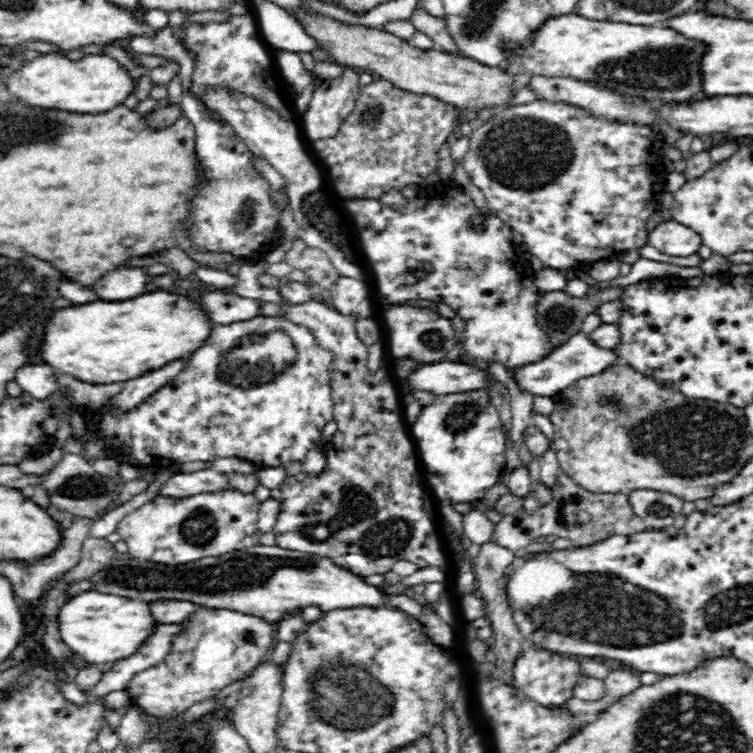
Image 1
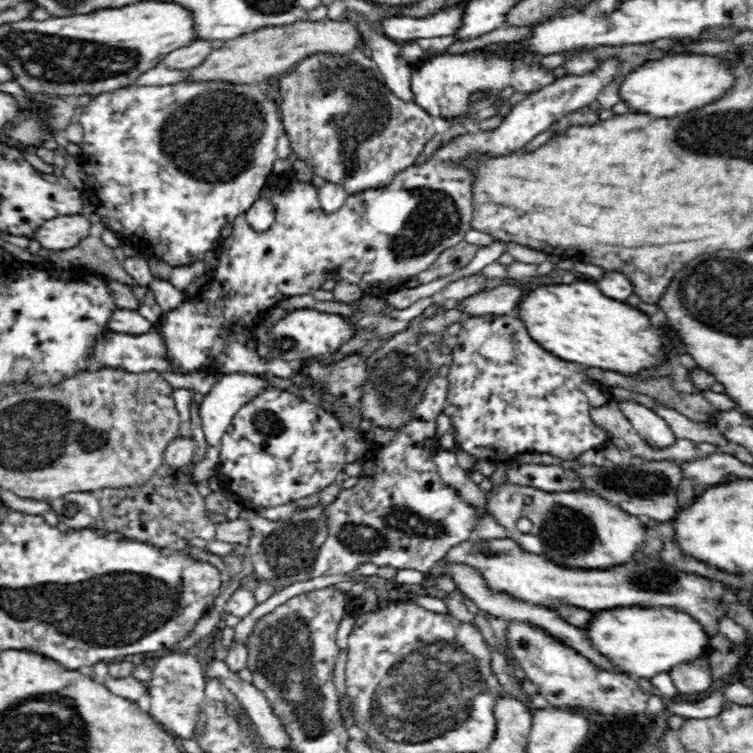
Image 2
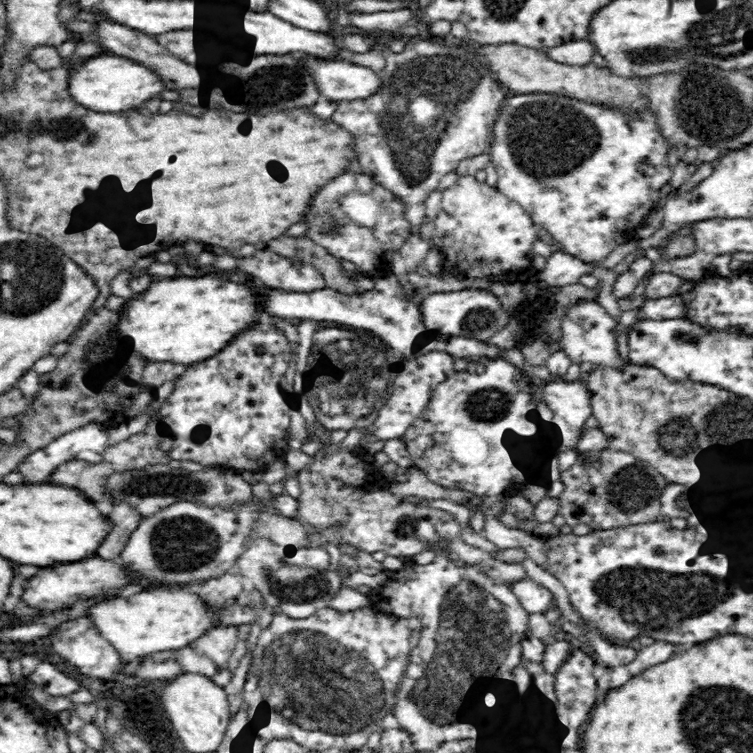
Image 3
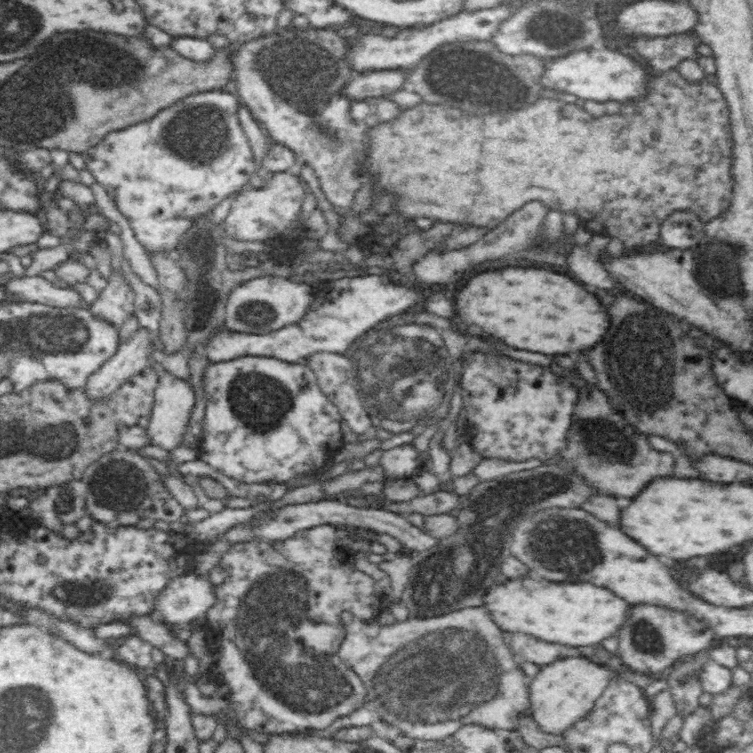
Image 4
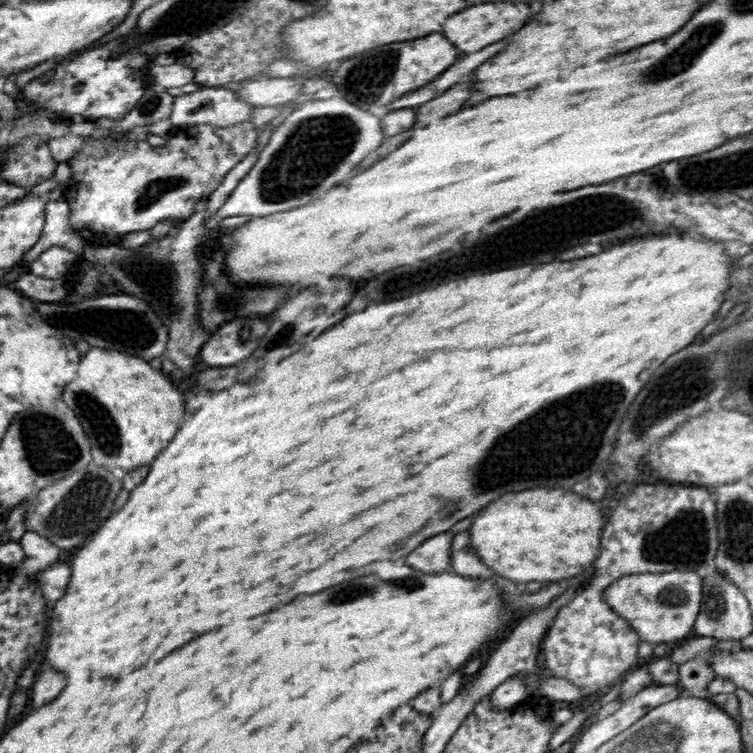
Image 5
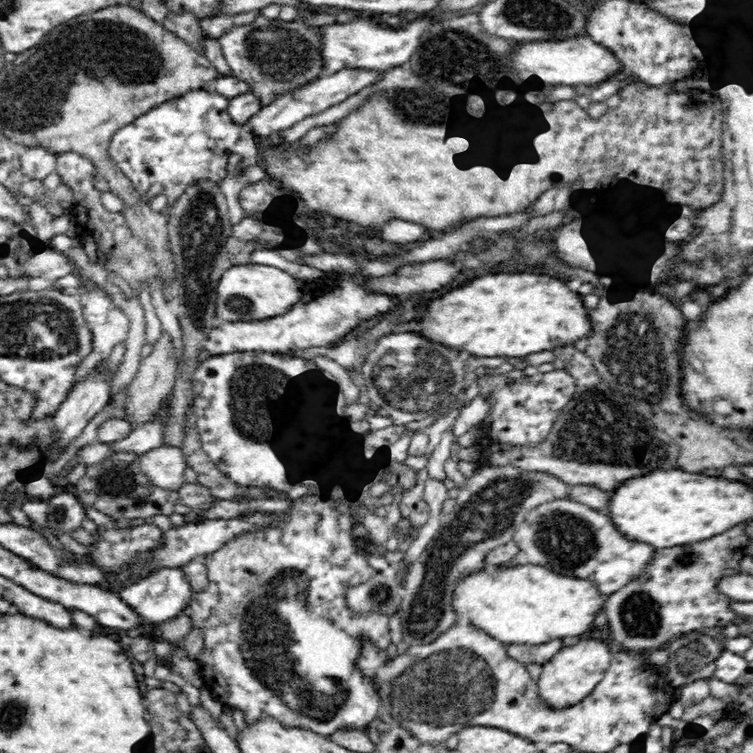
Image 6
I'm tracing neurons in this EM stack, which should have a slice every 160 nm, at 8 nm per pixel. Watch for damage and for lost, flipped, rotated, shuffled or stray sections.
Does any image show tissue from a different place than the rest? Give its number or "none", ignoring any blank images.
5

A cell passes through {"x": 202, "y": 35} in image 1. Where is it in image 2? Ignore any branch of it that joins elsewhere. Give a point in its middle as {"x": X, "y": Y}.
{"x": 443, "y": 87}

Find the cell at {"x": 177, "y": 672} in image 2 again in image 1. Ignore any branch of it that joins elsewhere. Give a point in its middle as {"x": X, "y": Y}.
{"x": 548, "y": 678}

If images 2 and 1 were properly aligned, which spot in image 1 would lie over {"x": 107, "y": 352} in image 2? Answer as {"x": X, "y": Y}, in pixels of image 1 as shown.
{"x": 645, "y": 356}

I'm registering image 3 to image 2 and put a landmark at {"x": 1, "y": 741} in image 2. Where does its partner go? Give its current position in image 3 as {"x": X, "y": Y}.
{"x": 749, "y": 734}

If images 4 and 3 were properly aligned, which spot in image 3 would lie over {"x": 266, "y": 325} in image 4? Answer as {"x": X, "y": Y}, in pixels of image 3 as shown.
{"x": 486, "y": 325}

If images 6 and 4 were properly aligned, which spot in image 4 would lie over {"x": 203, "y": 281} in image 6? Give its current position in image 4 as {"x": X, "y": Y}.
{"x": 203, "y": 283}

